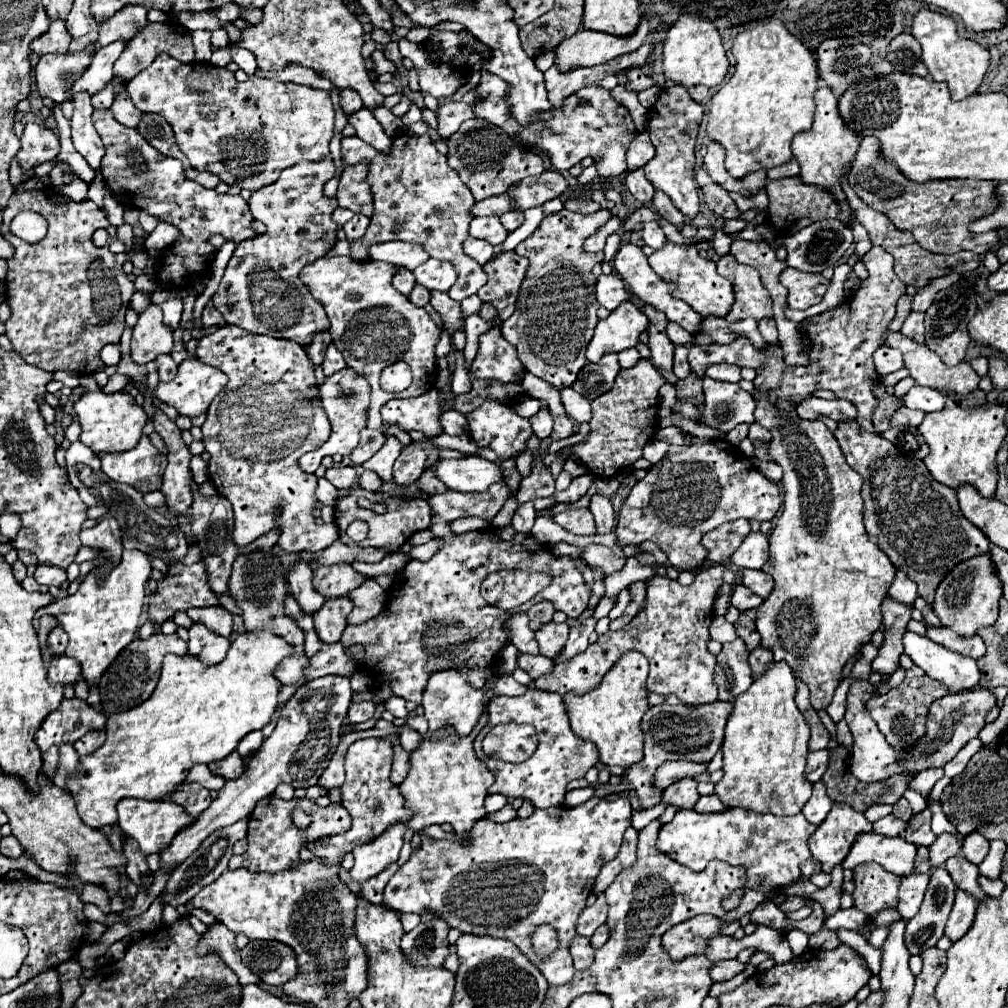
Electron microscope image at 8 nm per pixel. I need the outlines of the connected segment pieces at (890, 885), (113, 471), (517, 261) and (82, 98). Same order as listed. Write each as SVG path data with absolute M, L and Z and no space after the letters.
M863 863L855 869L853 901L857 909L867 913L867 917L881 909L897 907L897 889L899 877L877 863Z
M143 435L133 449L123 453L101 453L99 459L101 469L109 479L127 483L141 493L157 491L161 487L161 475L167 465L167 459L151 445L147 435Z
M515 251L497 253L483 269L487 273L487 283L477 291L479 299L493 303L499 311L513 305L527 271L527 259L515 255Z
M77 93L77 97L75 97L75 115L71 119L73 145L87 159L91 169L97 171L99 165L101 165L101 157L105 155L105 149L103 149L103 143L101 143L97 131L93 129L91 113L93 113L91 95L89 93Z

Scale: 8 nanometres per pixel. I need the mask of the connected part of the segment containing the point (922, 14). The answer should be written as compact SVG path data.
M919 9L917 15L913 17L911 33L923 49L923 63L927 65L929 75L935 81L945 81L949 85L951 99L961 101L977 91L977 87L981 85L983 75L989 67L989 51L983 49L977 41L959 37L957 23L953 17L931 11L931 9Z

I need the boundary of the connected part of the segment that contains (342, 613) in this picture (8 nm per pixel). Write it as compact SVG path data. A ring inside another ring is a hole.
M349 597L329 599L315 615L315 631L321 641L335 643L341 639L341 633L347 627L347 615L353 609L353 601Z

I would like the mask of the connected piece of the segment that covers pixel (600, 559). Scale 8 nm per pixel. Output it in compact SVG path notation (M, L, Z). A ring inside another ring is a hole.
M587 545L581 549L581 559L593 567L593 569L601 569L603 573L615 573L623 567L625 563L625 555L621 549L609 549L605 545Z

